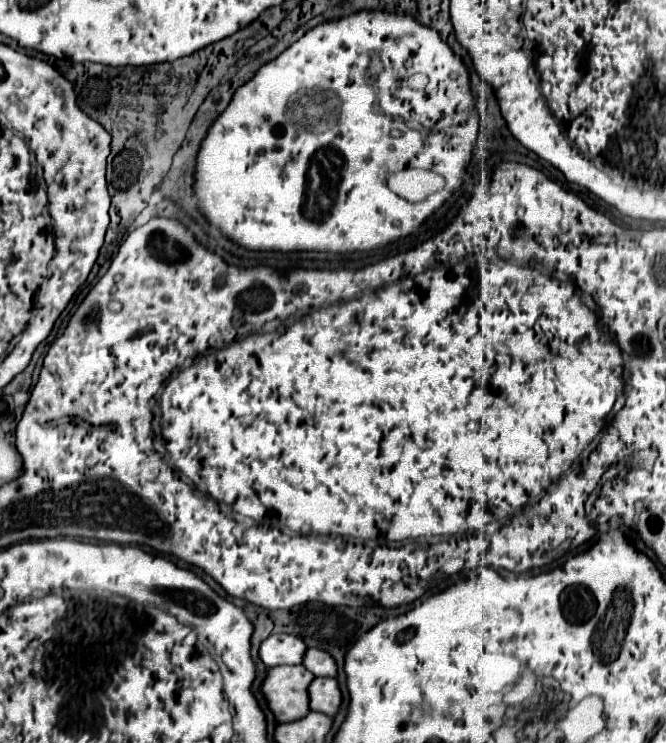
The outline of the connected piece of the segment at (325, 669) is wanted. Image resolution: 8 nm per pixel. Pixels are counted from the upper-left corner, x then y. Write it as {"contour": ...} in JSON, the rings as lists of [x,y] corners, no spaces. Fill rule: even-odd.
{"contour":[[[308,648],[304,654],[304,666],[314,674],[314,676],[336,676],[338,666],[334,658],[318,648]]]}

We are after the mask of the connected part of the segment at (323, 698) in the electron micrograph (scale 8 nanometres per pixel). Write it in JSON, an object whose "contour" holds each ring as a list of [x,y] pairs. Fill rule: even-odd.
{"contour":[[[316,678],[310,684],[310,710],[336,716],[342,706],[342,692],[336,678]]]}

